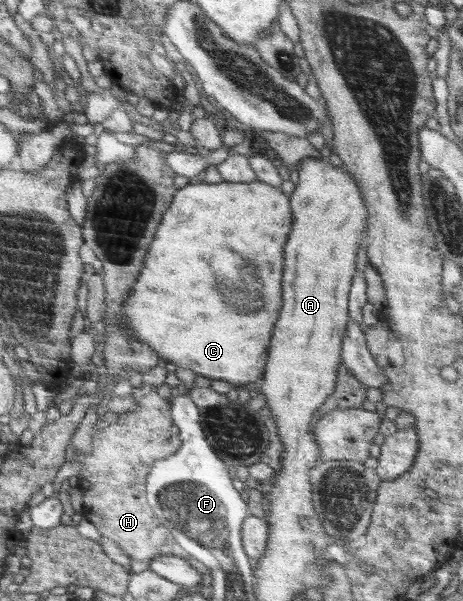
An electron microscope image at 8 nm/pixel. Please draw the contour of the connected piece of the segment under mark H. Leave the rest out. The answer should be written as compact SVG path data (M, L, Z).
M143 383L139 387L134 387L129 394L127 413L120 413L115 418L110 419L105 424L98 424L96 431L93 433L92 450L88 452L77 452L74 459L84 465L84 469L79 478L87 478L90 480L88 485L83 484L83 480L79 483L78 488L82 491L82 518L96 526L98 534L104 539L114 540L118 544L118 548L126 553L131 559L149 562L162 554L176 554L176 556L184 556L184 560L192 560L192 566L196 564L196 568L200 568L200 572L208 574L208 568L194 560L193 556L188 556L178 544L175 538L170 535L166 526L160 522L146 500L146 468L150 468L154 462L168 458L179 450L180 438L170 434L172 428L172 418L168 410L168 402L170 398L162 398L156 394L156 388L147 383Z

